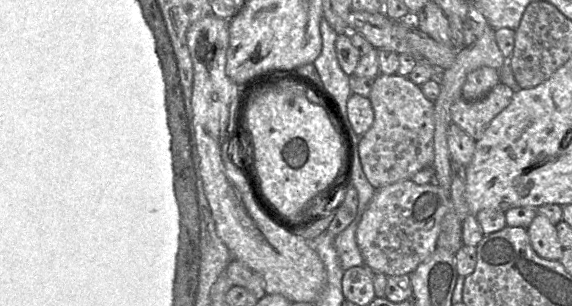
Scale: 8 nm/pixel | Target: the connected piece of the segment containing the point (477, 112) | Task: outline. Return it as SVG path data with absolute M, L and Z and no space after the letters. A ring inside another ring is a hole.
M499 82L478 100L467 101L461 97L450 108L452 123L478 141L489 123L511 103L514 93L507 85Z

